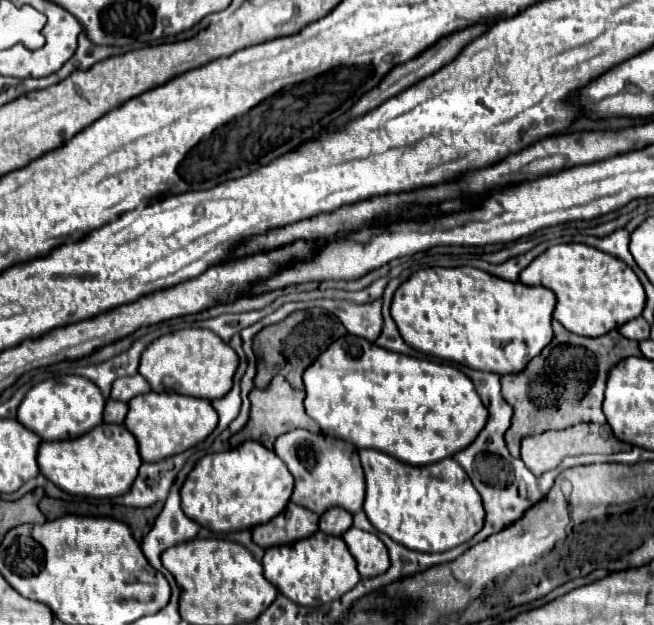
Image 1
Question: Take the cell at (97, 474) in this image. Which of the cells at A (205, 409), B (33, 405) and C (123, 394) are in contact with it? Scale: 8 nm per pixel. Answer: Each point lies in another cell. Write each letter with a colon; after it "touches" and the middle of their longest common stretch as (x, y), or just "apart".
A: touches (135, 440)
B: touches (73, 437)
C: apart

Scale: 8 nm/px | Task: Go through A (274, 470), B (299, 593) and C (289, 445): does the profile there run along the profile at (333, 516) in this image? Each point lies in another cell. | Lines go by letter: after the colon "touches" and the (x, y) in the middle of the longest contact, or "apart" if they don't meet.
A: apart
B: touches (329, 533)
C: touches (340, 507)

